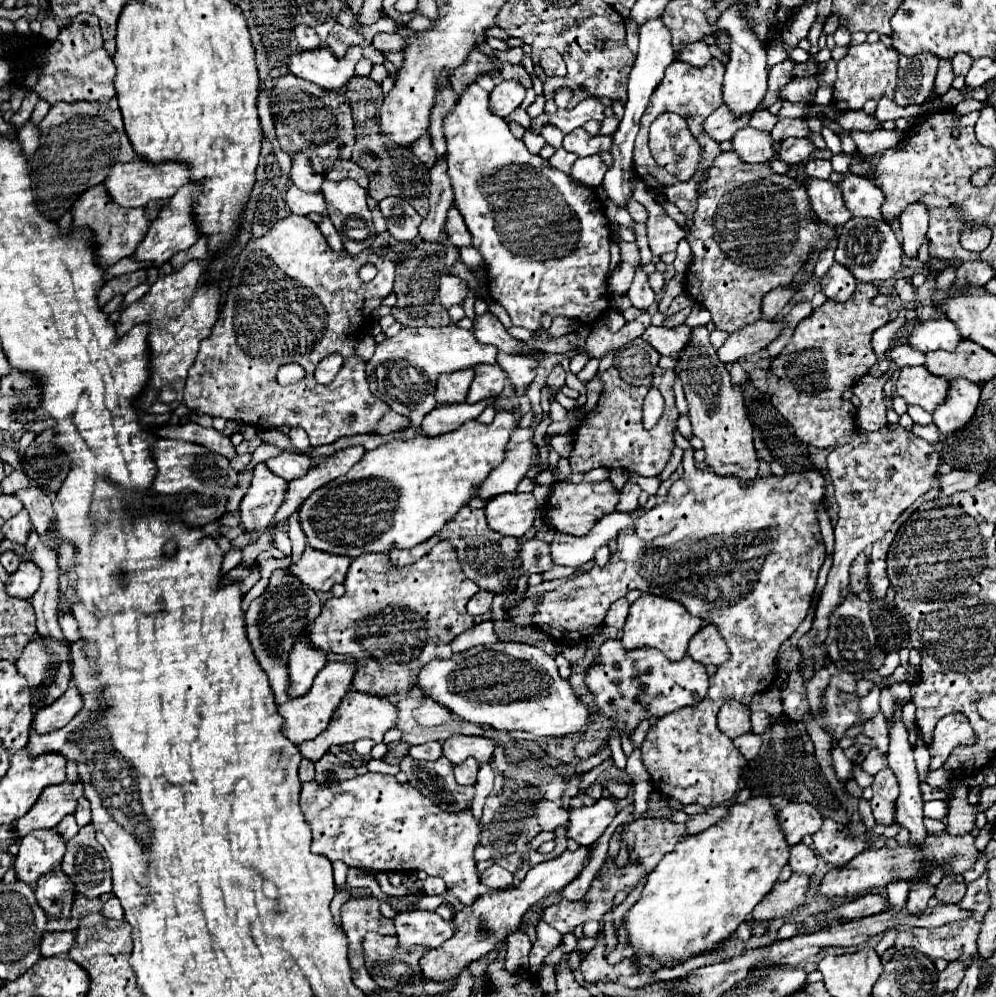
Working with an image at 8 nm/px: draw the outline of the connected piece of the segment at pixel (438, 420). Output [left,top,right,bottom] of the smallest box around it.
[420,399,494,437]

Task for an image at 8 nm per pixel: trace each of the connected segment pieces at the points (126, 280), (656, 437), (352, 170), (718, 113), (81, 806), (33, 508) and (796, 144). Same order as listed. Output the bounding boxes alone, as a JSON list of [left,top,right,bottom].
[[100,271,146,307],[568,367,678,477],[324,159,368,187],[704,103,752,141],[74,797,90,827],[16,487,58,551],[778,137,816,163]]

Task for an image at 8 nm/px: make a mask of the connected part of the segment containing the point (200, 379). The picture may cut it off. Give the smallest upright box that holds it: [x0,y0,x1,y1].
[182,215,394,447]

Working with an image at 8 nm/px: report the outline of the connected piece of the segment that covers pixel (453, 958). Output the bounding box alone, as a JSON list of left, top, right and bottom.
[420,847,590,981]

